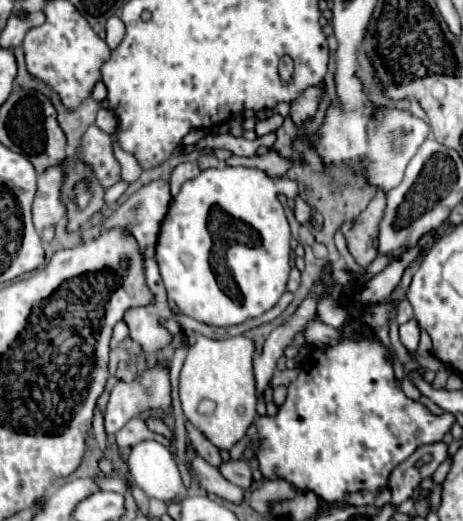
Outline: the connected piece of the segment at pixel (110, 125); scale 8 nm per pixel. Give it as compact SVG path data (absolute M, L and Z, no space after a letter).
M102 107L102 109L98 111L96 125L98 125L102 131L114 135L114 133L116 133L116 127L118 127L118 119L116 119L116 115L114 115L110 109L104 109L104 107Z

